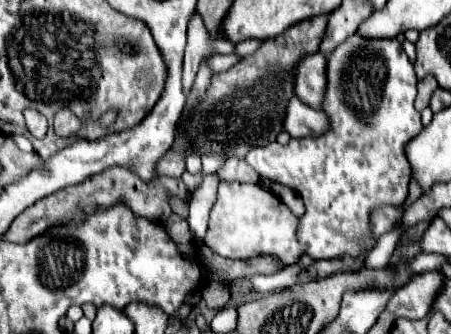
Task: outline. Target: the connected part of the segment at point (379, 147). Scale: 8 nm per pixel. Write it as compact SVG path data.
M352 35L348 41L344 41L342 45L336 47L336 51L330 55L328 59L328 89L326 89L326 101L324 101L324 111L328 113L328 117L332 119L332 127L330 133L324 133L320 137L306 137L306 139L292 139L288 145L278 147L278 143L268 143L266 147L254 147L250 149L250 153L246 155L246 163L250 167L254 167L262 179L272 179L278 181L290 189L294 189L304 205L306 205L306 213L300 217L298 221L298 241L306 247L306 253L314 259L334 259L334 257L344 257L344 255L352 255L358 257L362 253L368 253L376 243L370 237L368 231L368 215L372 211L372 207L380 207L380 205L402 205L406 195L408 195L408 181L410 181L410 165L404 157L404 145L416 137L422 131L422 121L420 121L420 111L416 111L414 107L414 99L416 99L416 73L412 63L408 61L406 53L400 51L402 45L396 39L362 39L360 35Z

